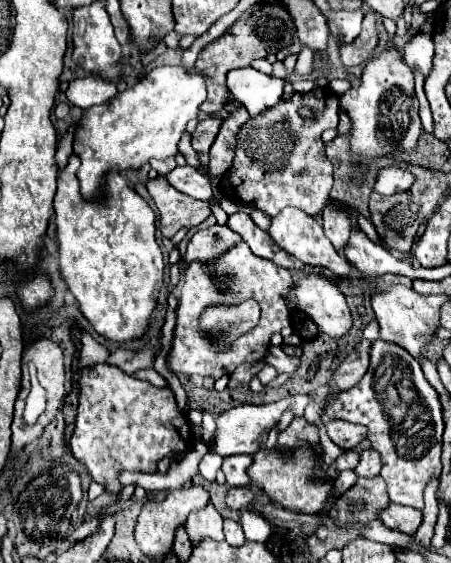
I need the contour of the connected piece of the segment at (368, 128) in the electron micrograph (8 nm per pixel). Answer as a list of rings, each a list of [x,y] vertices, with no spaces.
[[[388,50],[384,54],[380,54],[378,58],[374,58],[362,74],[362,84],[356,90],[348,90],[342,98],[340,98],[342,108],[348,112],[350,120],[352,120],[352,162],[362,164],[368,158],[374,156],[382,156],[382,154],[390,154],[394,150],[410,150],[416,146],[416,140],[422,132],[422,124],[418,118],[418,100],[414,94],[414,76],[410,72],[410,68],[406,66],[406,62],[402,60],[398,50]]]

